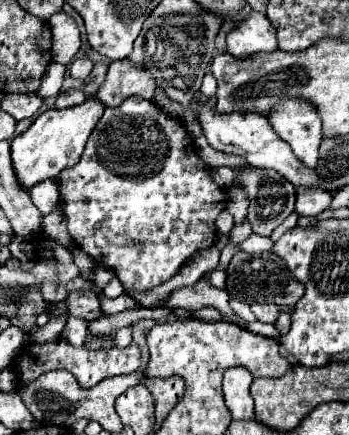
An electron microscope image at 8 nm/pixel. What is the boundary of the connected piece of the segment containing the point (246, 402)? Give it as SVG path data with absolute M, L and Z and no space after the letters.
M230 367L224 373L224 399L232 413L232 419L252 419L254 401L250 395L252 373L244 367Z

